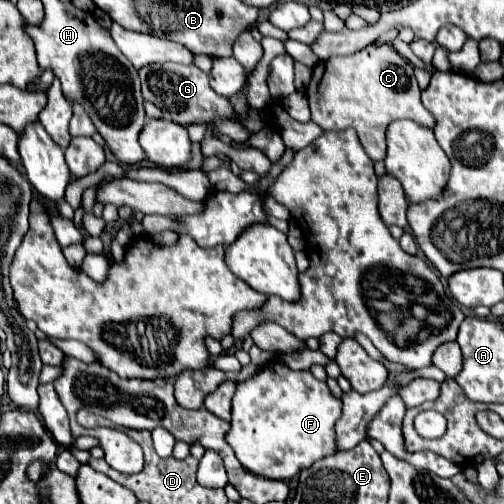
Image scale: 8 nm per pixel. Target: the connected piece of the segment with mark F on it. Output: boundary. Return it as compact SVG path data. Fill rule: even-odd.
M265 365L259 373L251 379L237 383L237 391L231 401L231 429L225 435L225 441L233 447L241 465L261 477L267 479L291 479L299 475L305 467L311 467L317 459L337 453L337 439L335 439L335 423L341 419L341 399L333 397L327 383L317 381L311 371L293 371L283 369L279 375L275 365Z

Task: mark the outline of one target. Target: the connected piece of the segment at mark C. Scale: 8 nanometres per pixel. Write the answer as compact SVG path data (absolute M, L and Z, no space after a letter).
M367 45L347 55L317 61L307 87L311 119L325 131L343 131L353 127L373 161L385 159L386 131L395 119L411 119L433 129L435 119L421 103L421 89L413 75L413 65L403 59L391 45Z

